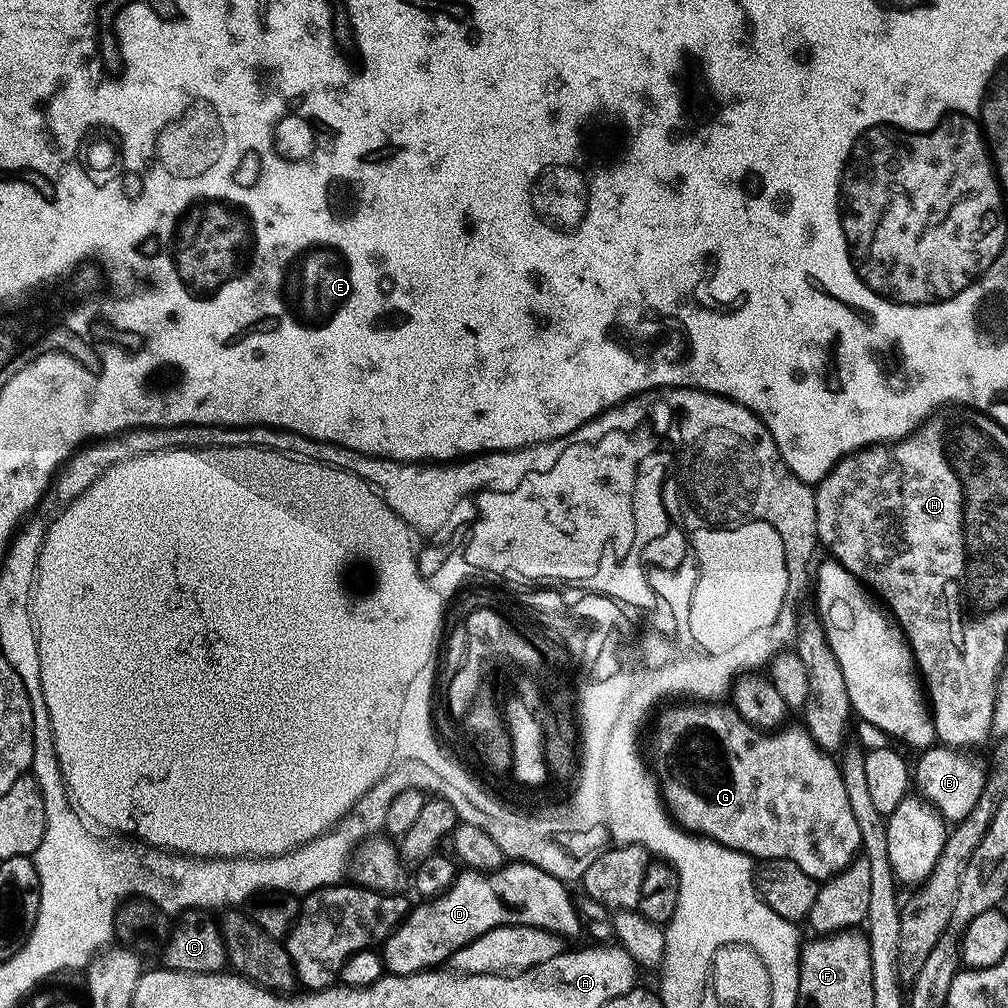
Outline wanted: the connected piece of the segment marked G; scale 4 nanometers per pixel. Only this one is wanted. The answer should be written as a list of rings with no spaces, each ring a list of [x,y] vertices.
[[[680,702],[677,704],[680,704],[677,708],[668,708],[661,714],[660,721],[656,724],[656,737],[652,740],[652,756],[656,759],[657,773],[655,772],[655,775],[658,777],[658,791],[667,805],[667,811],[677,824],[690,833],[706,836],[724,847],[744,852],[745,855],[760,862],[765,860],[794,862],[802,866],[802,870],[806,870],[806,874],[810,874],[818,882],[830,879],[835,872],[840,872],[849,862],[857,859],[861,851],[860,832],[857,823],[854,822],[853,811],[850,810],[840,765],[829,753],[823,752],[813,742],[803,727],[761,731],[749,725],[733,707],[724,702]]]

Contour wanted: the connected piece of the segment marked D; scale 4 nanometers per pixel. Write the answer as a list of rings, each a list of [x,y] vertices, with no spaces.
[[[508,862],[496,871],[461,871],[445,892],[425,899],[417,908],[415,905],[385,938],[384,967],[394,976],[439,969],[443,965],[440,963],[451,961],[462,946],[503,924],[534,926],[565,938],[581,935],[580,915],[576,913],[576,901],[568,888],[565,881],[533,864]]]

